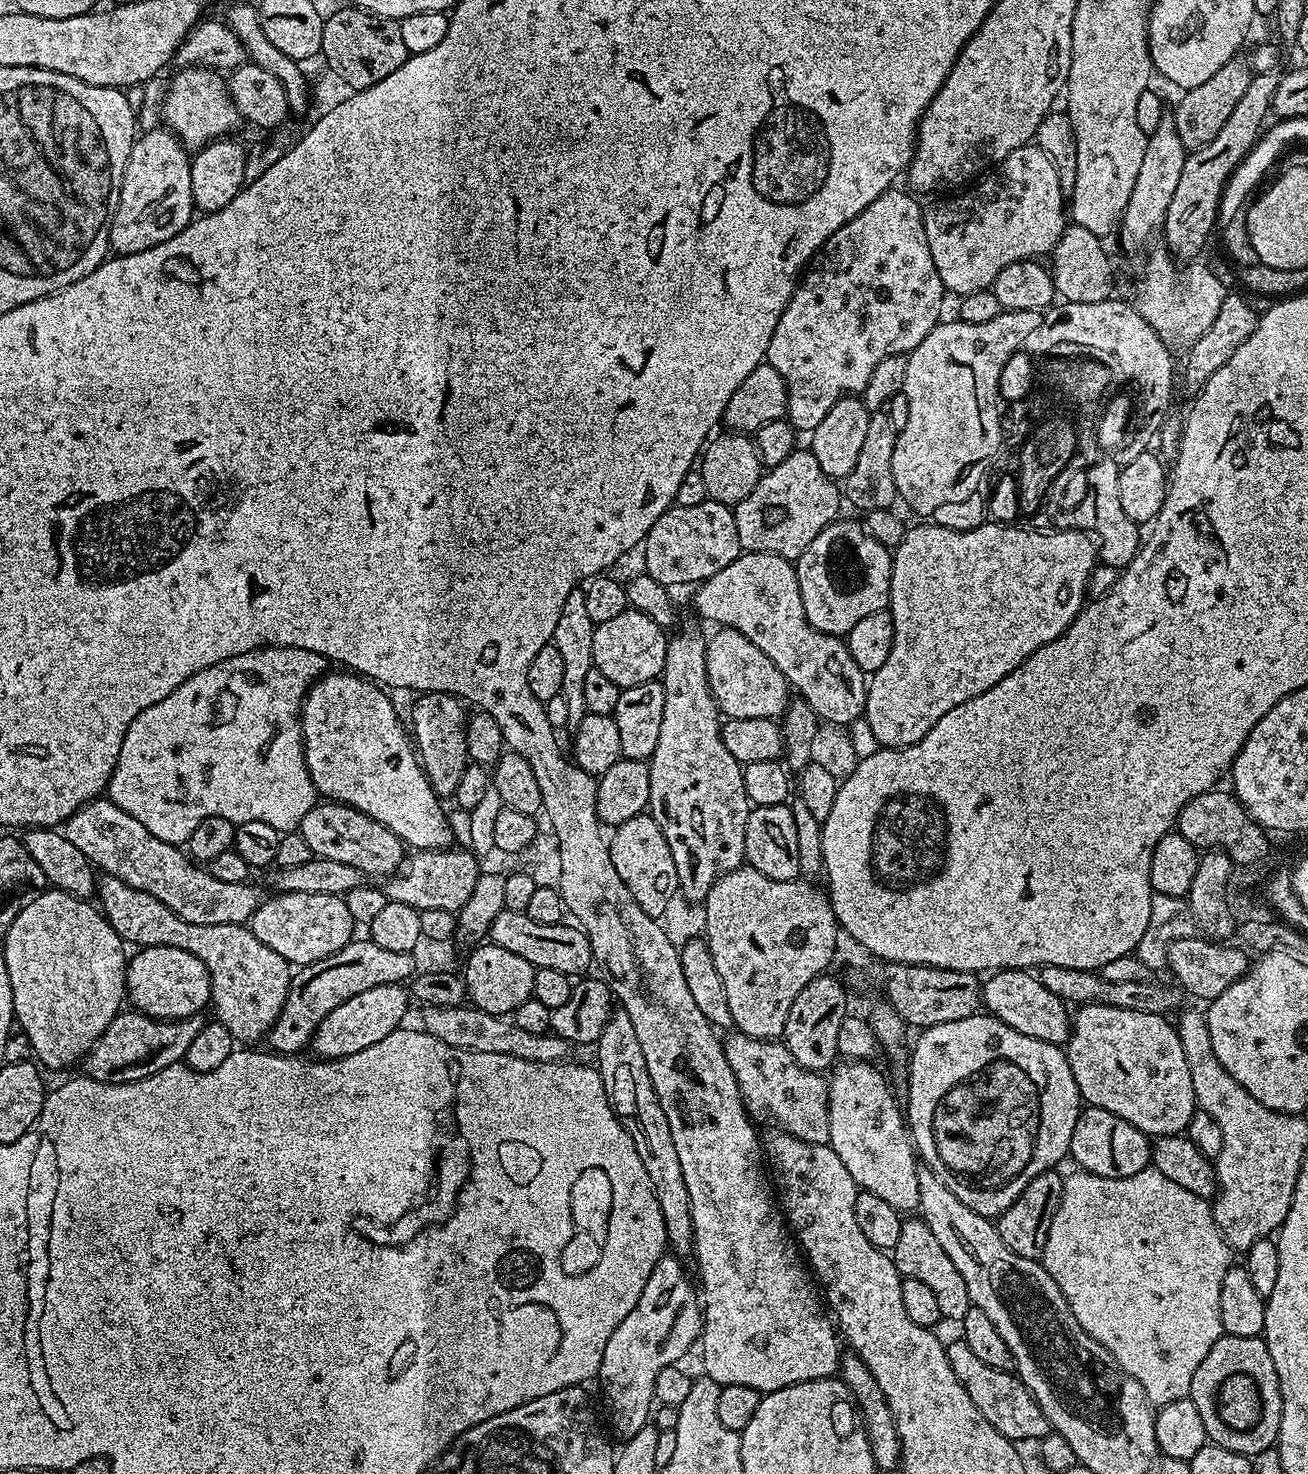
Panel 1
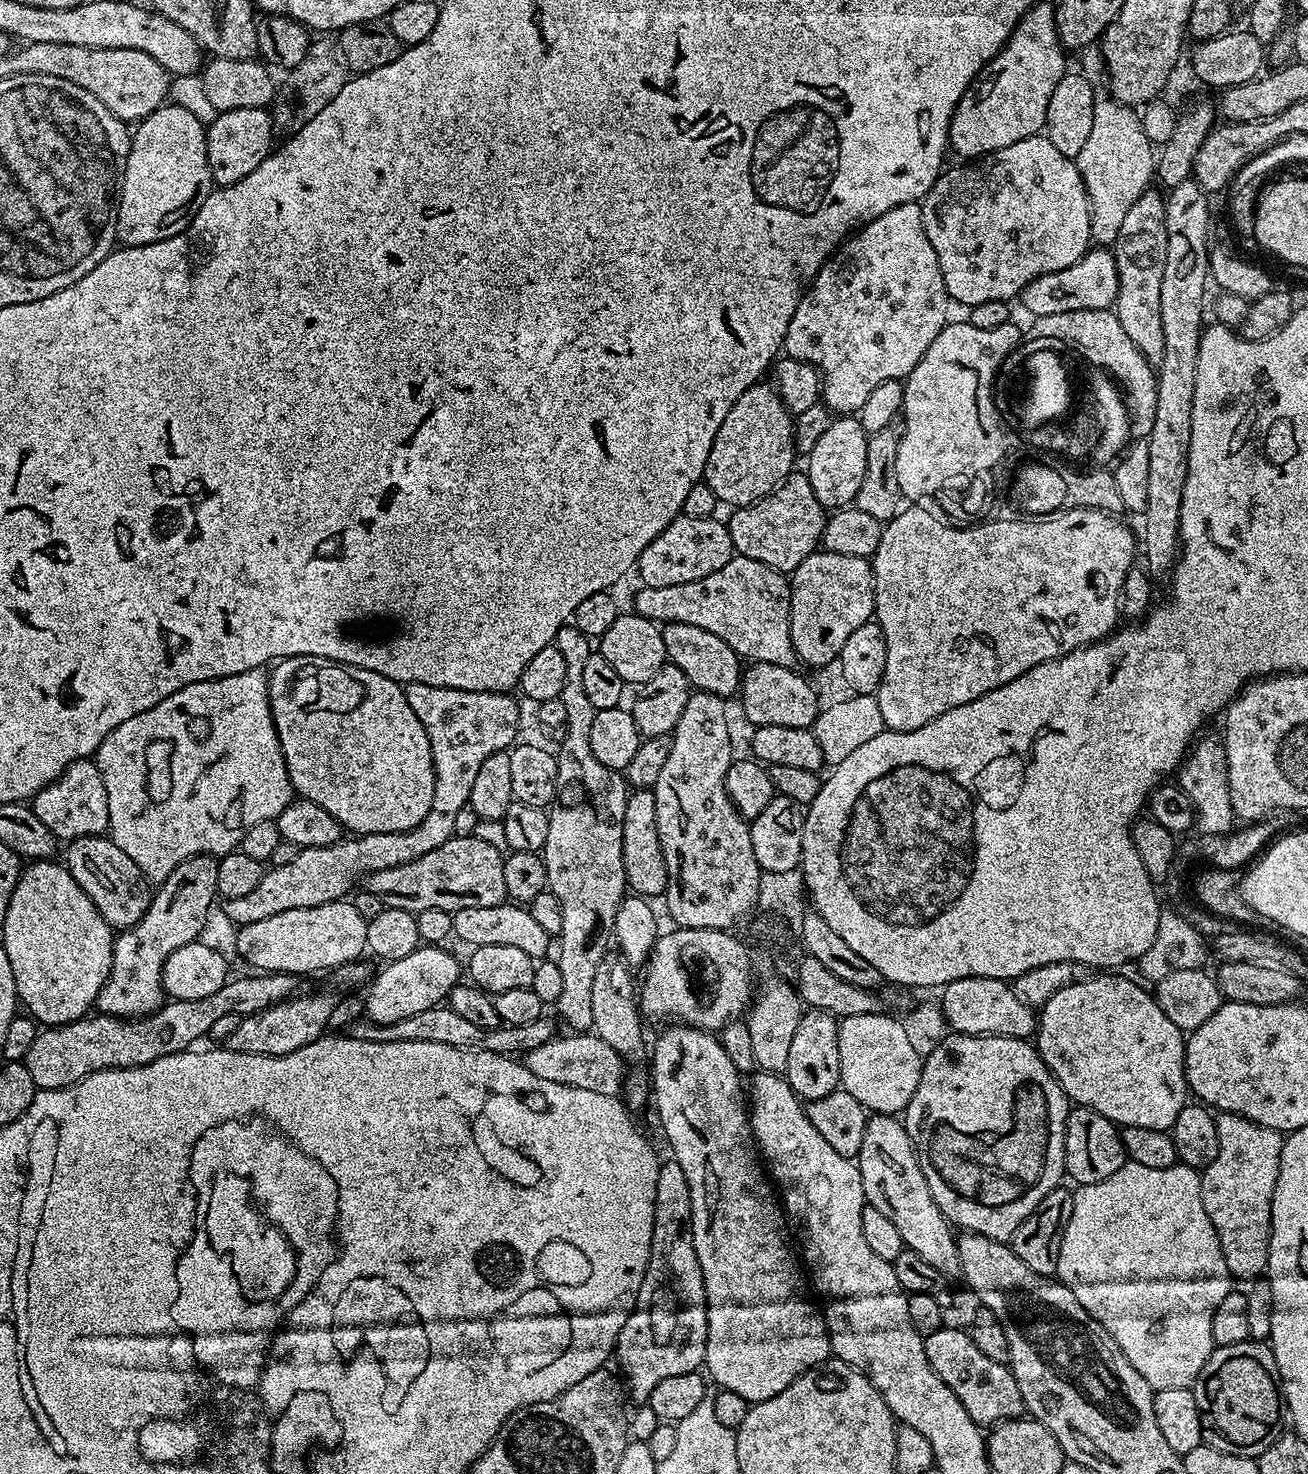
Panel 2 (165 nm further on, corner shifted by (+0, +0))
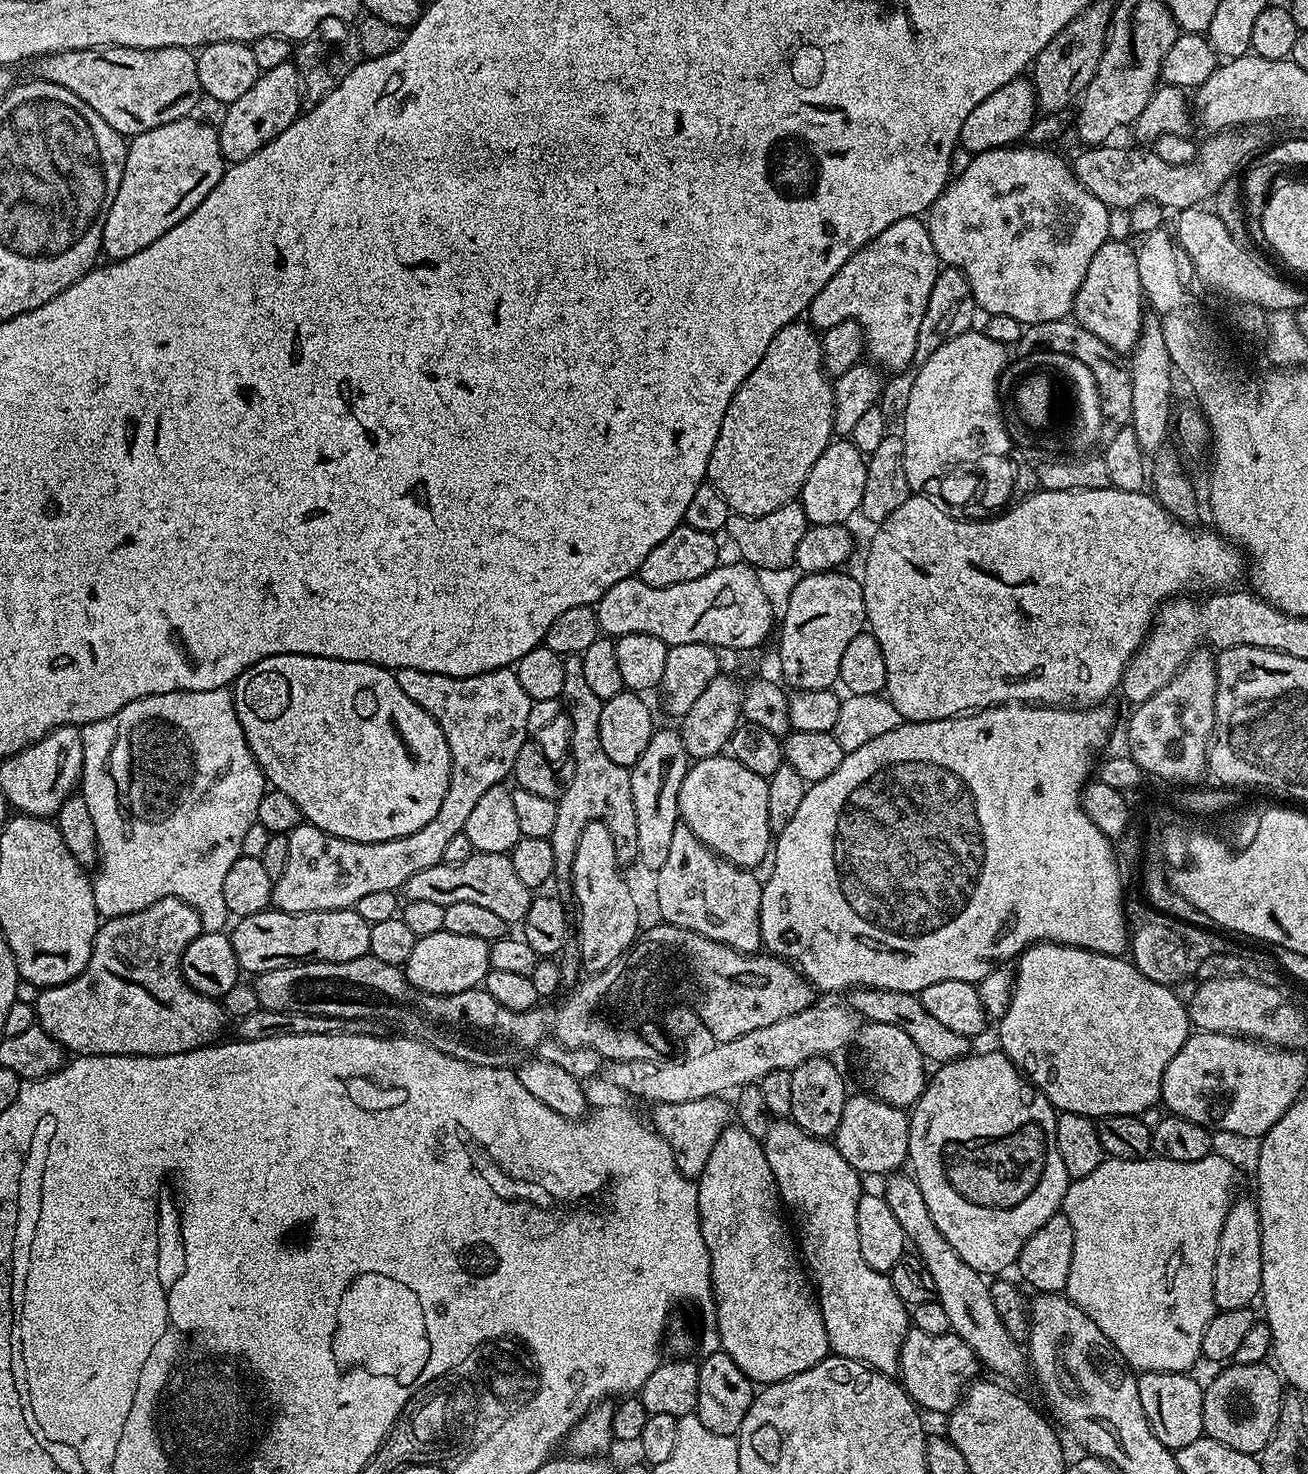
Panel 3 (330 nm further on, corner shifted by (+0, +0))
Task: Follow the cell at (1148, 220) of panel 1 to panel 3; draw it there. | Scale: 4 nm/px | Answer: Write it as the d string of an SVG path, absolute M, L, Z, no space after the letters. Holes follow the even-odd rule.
M1148 314L1144 317L1144 324L1140 327L1140 337L1130 353L1130 402L1132 403L1132 423L1135 437L1138 438L1138 446L1146 454L1155 454L1165 447L1167 436L1170 436L1170 417L1173 415L1172 408L1168 403L1172 400L1172 376L1174 369L1170 350L1166 350L1166 341L1162 338L1162 326L1155 314Z

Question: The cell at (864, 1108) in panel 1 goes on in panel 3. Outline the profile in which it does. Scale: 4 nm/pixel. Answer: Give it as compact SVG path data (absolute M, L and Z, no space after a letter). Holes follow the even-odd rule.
M892 1174L887 1177L888 1185L882 1189L882 1195L884 1201L890 1206L890 1210L894 1210L894 1218L898 1218L898 1226L902 1226L907 1243L911 1247L912 1244L916 1247L913 1248L915 1255L920 1257L926 1270L930 1270L931 1276L934 1277L936 1299L940 1301L942 1310L946 1310L947 1316L950 1317L951 1332L958 1338L962 1338L962 1342L966 1342L966 1346L970 1346L970 1350L974 1350L976 1359L985 1369L989 1368L990 1371L1005 1376L1005 1378L1000 1377L1005 1381L1018 1379L1023 1372L1029 1371L1028 1358L1021 1341L1014 1339L1002 1326L1002 1318L998 1318L998 1310L994 1310L994 1298L990 1298L989 1281L981 1273L974 1271L970 1266L966 1266L966 1262L962 1262L962 1258L958 1258L954 1246L950 1246L950 1242L946 1242L946 1238L942 1238L942 1230L938 1230L938 1226L934 1226L934 1218L930 1218L930 1210L926 1210L922 1190L917 1186L915 1179L908 1174L900 1175L904 1174Z

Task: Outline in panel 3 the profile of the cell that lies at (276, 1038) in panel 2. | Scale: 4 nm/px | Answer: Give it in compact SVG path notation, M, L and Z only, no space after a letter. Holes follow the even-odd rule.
M177 896L162 898L158 902L154 902L154 906L146 906L146 910L138 910L134 914L105 919L97 927L96 937L92 943L90 962L82 970L82 974L78 974L74 979L65 984L43 989L37 995L40 997L36 1000L35 1023L42 1030L46 1030L46 1034L50 1034L50 1038L54 1038L69 1053L82 1056L169 1056L170 1054L189 1052L195 1048L206 1048L209 1044L217 1043L223 1037L220 1035L224 1032L224 1023L230 1020L229 1013L219 999L203 996L202 993L195 992L184 981L184 975L180 969L182 966L182 954L186 954L186 946L190 946L190 942L194 942L194 938L198 938L201 931L200 915L186 902L179 900Z

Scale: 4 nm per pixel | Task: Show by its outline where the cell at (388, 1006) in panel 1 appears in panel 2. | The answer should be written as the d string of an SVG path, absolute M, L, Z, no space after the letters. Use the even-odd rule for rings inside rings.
M421 946L406 958L387 961L380 973L371 977L367 985L368 997L364 1000L363 1014L373 1024L401 1022L414 1018L422 1010L430 1010L447 1001L450 990L461 983L462 964L455 960L444 946Z

